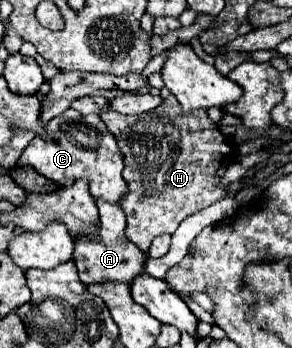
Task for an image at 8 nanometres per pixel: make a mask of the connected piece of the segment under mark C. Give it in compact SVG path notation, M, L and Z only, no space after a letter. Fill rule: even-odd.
M67 108L63 114L59 114L47 124L47 134L37 136L23 150L17 166L33 166L41 176L57 184L71 184L77 178L85 178L89 180L91 196L103 198L111 204L117 204L119 198L125 196L127 192L127 182L121 176L123 156L113 134L105 130L103 122L101 122L101 128L97 128L93 120L85 116L83 116L83 122L79 122L79 112L71 108ZM81 144L87 144L87 148L83 148Z

